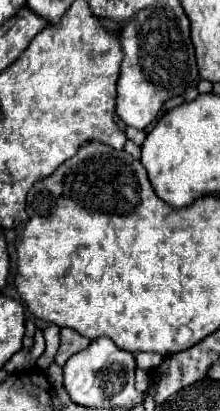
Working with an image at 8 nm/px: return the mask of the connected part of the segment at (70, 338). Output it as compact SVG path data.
M62 328L62 330L60 330L60 348L58 348L56 356L54 356L56 364L62 366L62 364L72 356L72 354L86 350L88 344L90 344L90 340L84 338L84 336L80 336L76 330Z

